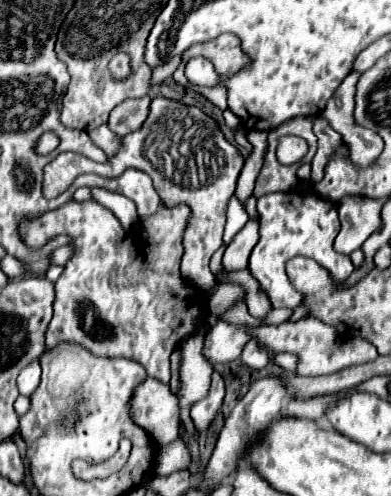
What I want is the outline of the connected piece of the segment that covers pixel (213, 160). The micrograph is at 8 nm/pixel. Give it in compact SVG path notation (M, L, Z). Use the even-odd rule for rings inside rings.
M155 97L149 107L149 117L141 125L141 129L121 137L121 149L117 151L117 155L107 157L105 163L94 162L75 153L59 153L45 167L43 193L47 199L55 199L81 173L119 177L125 169L145 171L153 179L153 185L163 205L173 207L177 203L185 203L191 207L193 215L189 219L189 229L185 231L183 239L185 255L181 263L181 273L187 281L199 287L209 287L209 259L223 245L225 207L229 197L235 193L235 183L241 167L243 155L239 155L239 151L229 145L215 119L211 119L197 107L189 107L165 97Z

